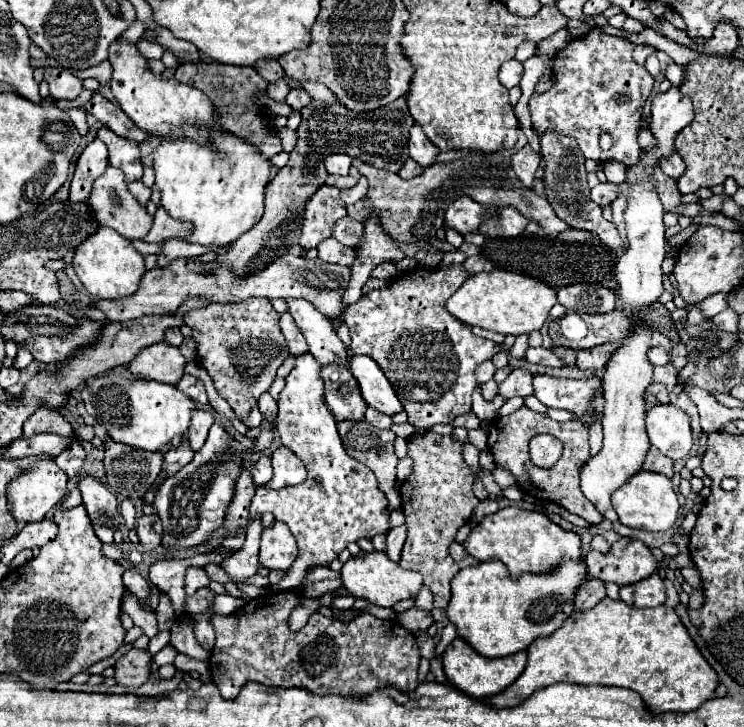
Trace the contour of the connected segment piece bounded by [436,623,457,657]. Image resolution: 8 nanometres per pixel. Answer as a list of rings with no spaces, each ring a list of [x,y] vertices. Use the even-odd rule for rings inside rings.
[[[449,623],[442,632],[441,640],[436,646],[436,655],[437,657],[441,657],[446,648],[452,643],[452,641],[456,638],[457,631],[454,624]]]

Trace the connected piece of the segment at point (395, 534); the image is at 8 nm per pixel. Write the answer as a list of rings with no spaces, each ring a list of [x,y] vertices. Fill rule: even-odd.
[[[404,525],[390,529],[388,539],[386,539],[386,543],[388,543],[388,545],[386,545],[386,555],[388,555],[394,563],[398,563],[398,559],[400,559],[400,551],[402,551],[404,539],[406,539],[406,527],[404,527]]]

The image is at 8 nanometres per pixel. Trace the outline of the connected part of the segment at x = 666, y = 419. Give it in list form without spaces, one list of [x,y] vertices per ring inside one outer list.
[[[656,405],[646,413],[650,445],[670,459],[684,459],[692,449],[690,419],[674,405]]]

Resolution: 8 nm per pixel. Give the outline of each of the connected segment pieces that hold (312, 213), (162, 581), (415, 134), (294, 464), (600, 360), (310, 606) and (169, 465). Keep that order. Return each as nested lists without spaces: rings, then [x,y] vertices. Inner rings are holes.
[[[322,185],[306,205],[300,245],[304,249],[316,247],[320,241],[332,235],[336,221],[342,217],[346,217],[346,205],[340,199],[340,189]]]
[[[194,555],[192,559],[168,559],[168,561],[156,561],[150,565],[148,581],[158,587],[158,591],[164,591],[172,599],[174,613],[178,617],[184,615],[184,603],[186,603],[186,593],[184,593],[184,575],[186,569],[190,567],[204,567],[206,563],[222,563],[224,557],[218,555]]]
[[[412,125],[412,131],[410,131],[410,139],[408,139],[408,141],[410,141],[410,143],[408,143],[408,145],[410,145],[410,147],[408,147],[410,157],[412,157],[418,165],[422,165],[422,167],[432,165],[432,161],[434,161],[438,149],[428,141],[428,137],[426,137],[424,131],[420,129],[420,125]]]
[[[278,447],[272,453],[272,467],[274,467],[274,477],[272,481],[268,481],[270,489],[282,489],[292,483],[306,481],[304,463],[286,447]]]
[[[604,343],[600,347],[592,347],[592,349],[584,349],[578,351],[576,357],[576,367],[578,369],[592,369],[592,371],[600,371],[604,369],[608,357],[618,349],[618,343]]]
[[[312,597],[310,601],[304,601],[302,605],[298,605],[298,607],[293,610],[288,620],[290,630],[299,631],[302,627],[304,627],[306,621],[308,621],[310,613],[318,611],[320,607],[322,607],[320,597]]]
[[[180,443],[178,447],[172,447],[170,451],[164,453],[164,469],[168,471],[168,475],[178,473],[186,463],[190,463],[194,457],[194,451],[190,449],[188,443]]]

